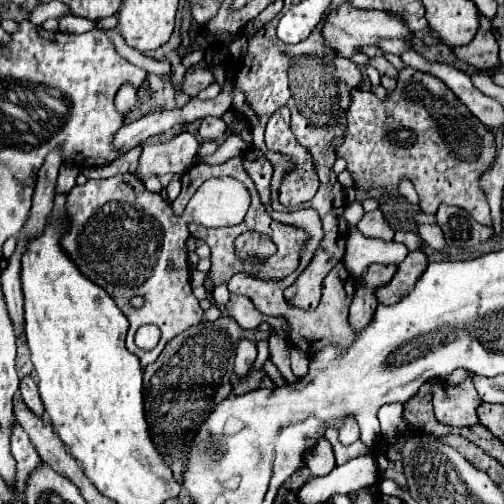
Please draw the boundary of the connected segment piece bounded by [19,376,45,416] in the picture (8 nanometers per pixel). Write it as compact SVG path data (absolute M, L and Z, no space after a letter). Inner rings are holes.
M25 376L25 378L21 380L19 390L21 390L21 396L23 396L25 404L29 406L29 410L31 410L31 412L35 412L37 416L43 416L43 414L45 414L45 410L43 410L43 402L41 402L41 398L39 398L37 382L35 382L31 376Z

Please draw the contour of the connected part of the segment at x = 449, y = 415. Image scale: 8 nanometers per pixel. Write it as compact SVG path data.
M471 378L453 386L447 380L427 380L431 384L431 396L435 404L435 418L445 426L471 428L479 424L477 408L481 406L481 396L477 394Z

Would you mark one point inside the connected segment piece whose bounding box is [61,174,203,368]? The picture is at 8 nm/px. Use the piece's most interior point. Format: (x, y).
(123, 238)

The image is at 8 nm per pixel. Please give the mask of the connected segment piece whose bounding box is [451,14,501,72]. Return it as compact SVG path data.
M479 14L479 28L477 28L475 38L465 46L451 48L451 52L459 60L475 66L477 70L495 72L495 68L501 64L499 62L499 46L491 32L491 22L483 14Z

